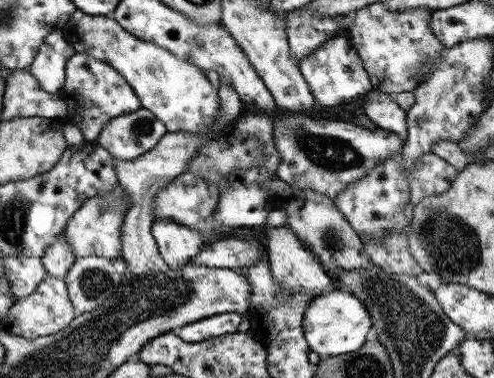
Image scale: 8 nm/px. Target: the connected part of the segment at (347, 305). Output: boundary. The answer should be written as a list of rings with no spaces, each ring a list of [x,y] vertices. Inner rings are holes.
[[[330,289],[322,295],[318,295],[311,300],[311,303],[304,311],[302,326],[305,339],[307,340],[309,350],[318,352],[321,358],[348,354],[358,350],[372,336],[372,318],[369,317],[364,304],[356,300],[356,296],[348,291]]]

